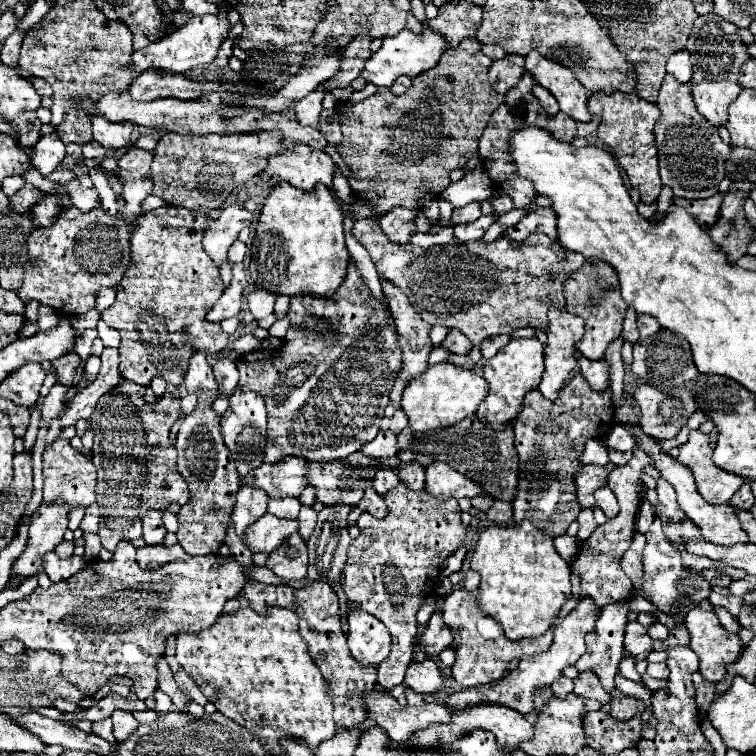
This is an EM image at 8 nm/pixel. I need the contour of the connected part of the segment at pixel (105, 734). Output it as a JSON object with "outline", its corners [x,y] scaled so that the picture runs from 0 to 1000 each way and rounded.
{"outline":[[[139,950],[139,952],[128,952],[123,958],[123,971],[142,979],[142,981],[152,981],[152,974],[149,974],[149,966],[147,966],[147,950]]]}

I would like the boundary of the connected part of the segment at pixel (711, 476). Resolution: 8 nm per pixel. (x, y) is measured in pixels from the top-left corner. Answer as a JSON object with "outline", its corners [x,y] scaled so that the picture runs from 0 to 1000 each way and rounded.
{"outline":[[[925,569],[911,574],[911,582],[898,590],[896,608],[917,622],[925,653],[940,667],[962,667],[985,638],[980,630],[962,627],[943,611],[943,585]]]}

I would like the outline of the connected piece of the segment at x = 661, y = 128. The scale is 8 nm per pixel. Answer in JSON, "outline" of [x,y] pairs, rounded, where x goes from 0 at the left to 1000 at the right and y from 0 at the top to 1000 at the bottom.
{"outline":[[[882,98],[872,119],[869,140],[874,146],[874,156],[869,159],[864,175],[872,198],[872,228],[877,243],[888,246],[893,259],[911,265],[946,259],[951,241],[959,235],[959,212],[967,204],[967,193],[951,183],[946,167],[919,148],[911,111],[898,111]]]}

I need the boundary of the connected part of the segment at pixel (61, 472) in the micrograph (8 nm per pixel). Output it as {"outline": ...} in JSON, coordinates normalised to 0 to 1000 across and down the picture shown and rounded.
{"outline":[[[73,582],[57,595],[57,632],[60,632],[60,664],[73,659],[86,661],[94,672],[118,669],[126,664],[126,616],[123,611],[102,598],[89,582]]]}

